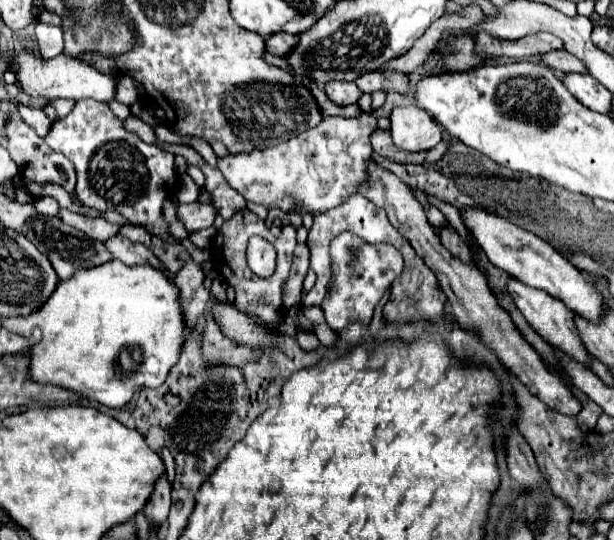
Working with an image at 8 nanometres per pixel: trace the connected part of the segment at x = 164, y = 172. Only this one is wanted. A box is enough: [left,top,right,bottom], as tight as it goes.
[45,100,177,240]

